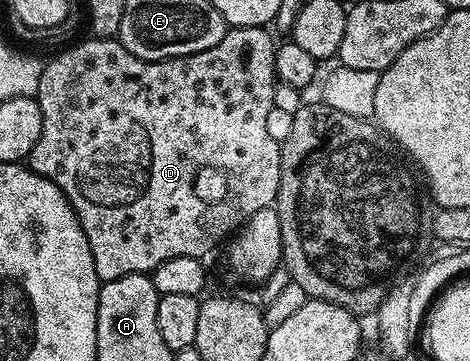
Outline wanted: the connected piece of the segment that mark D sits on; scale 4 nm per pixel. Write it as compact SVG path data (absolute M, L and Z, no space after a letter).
M230 27L226 35L217 43L212 45L212 49L204 49L200 53L192 53L184 57L176 57L175 59L141 59L132 53L128 53L128 49L124 49L124 45L119 43L117 38L99 39L97 37L89 37L83 43L74 41L65 49L59 50L55 59L46 59L42 72L40 73L40 85L38 86L37 101L40 105L40 117L42 124L40 125L40 141L36 141L36 145L32 149L32 153L28 157L28 166L40 177L51 179L54 184L64 193L64 197L68 197L68 201L72 205L72 209L76 213L76 217L80 221L80 225L84 229L84 233L90 242L92 249L92 265L96 265L96 277L102 283L116 281L128 274L142 274L153 272L158 266L163 265L166 261L174 257L192 257L201 260L204 255L208 254L214 246L225 244L227 240L233 236L234 232L248 221L248 217L252 217L252 213L260 213L260 209L265 207L273 207L274 200L278 198L278 190L280 189L280 157L282 156L282 148L279 140L270 136L270 115L275 114L274 110L274 84L276 76L274 73L274 49L276 39L269 35L266 27Z

